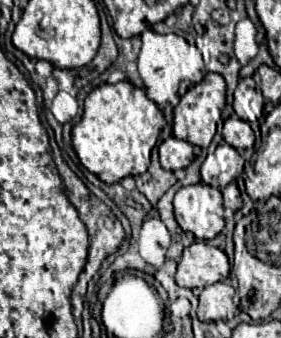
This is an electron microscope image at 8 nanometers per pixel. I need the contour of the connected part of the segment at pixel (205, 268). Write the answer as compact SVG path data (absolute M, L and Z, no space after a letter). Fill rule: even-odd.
M194 242L184 248L178 262L176 284L184 288L206 288L210 284L226 280L230 274L228 256L206 242Z

